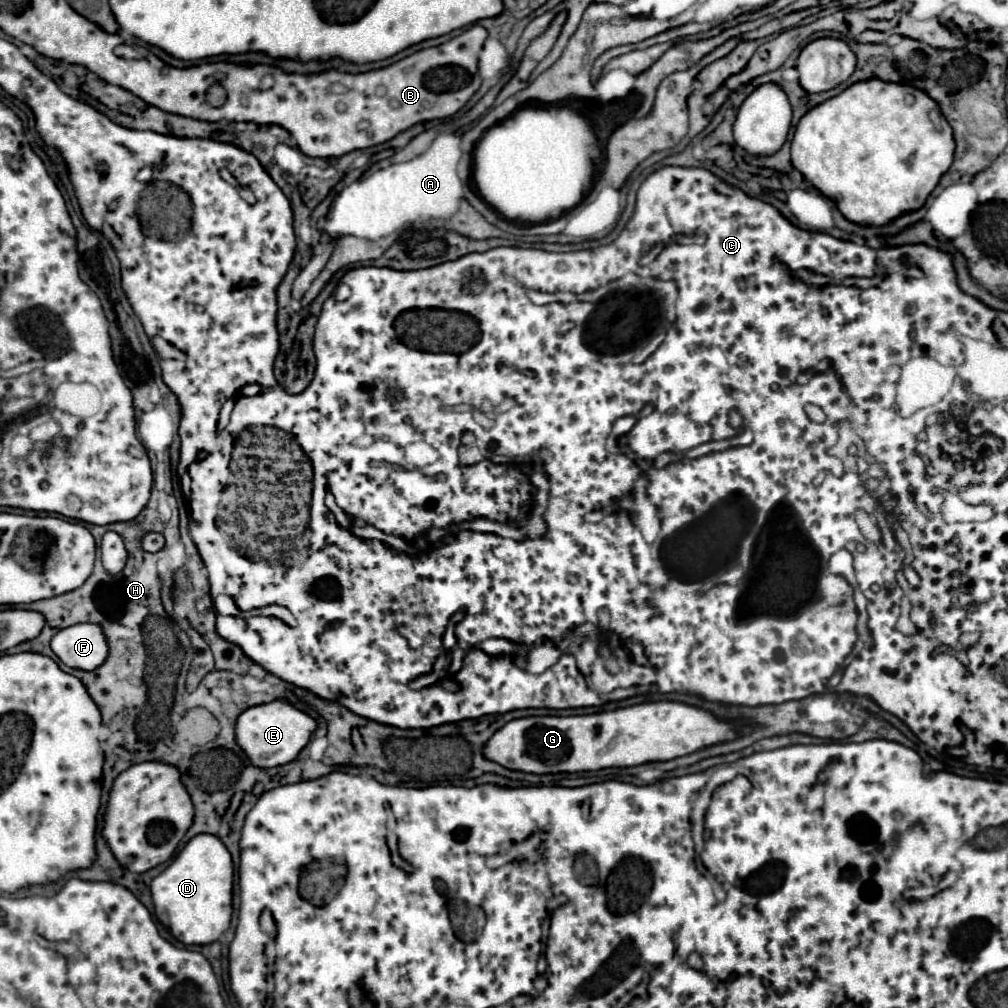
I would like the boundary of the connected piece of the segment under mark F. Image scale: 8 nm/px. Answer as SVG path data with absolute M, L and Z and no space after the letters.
M74 624L50 640L52 652L70 668L96 670L108 656L106 636L100 626Z

